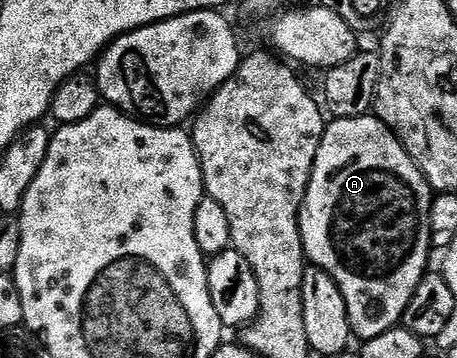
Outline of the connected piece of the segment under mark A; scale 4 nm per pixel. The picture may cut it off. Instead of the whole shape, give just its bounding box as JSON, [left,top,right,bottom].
[302,117,434,339]

